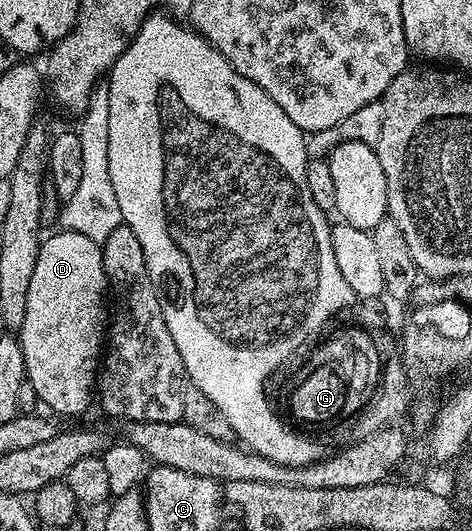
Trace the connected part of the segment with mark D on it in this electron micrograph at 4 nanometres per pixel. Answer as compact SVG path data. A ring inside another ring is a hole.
M59 229L57 233L39 245L36 269L28 287L28 309L24 311L20 341L26 380L35 388L39 403L58 414L82 414L90 402L92 406L100 359L104 354L104 335L108 330L108 283L99 243L88 240L88 236L80 236L80 232Z

